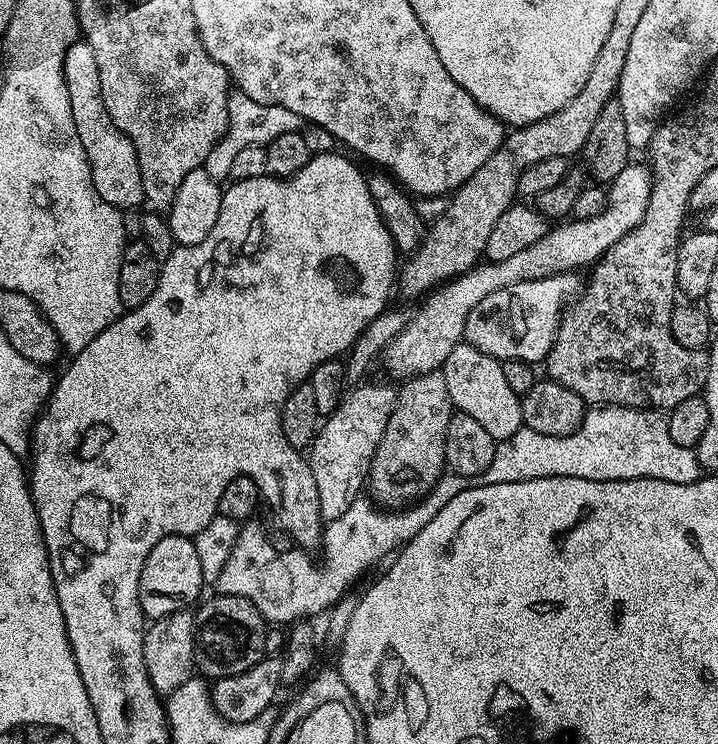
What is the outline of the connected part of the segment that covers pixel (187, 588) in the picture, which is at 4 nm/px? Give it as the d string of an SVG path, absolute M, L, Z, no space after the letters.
M167 536L154 546L154 550L150 550L146 566L142 566L140 605L149 621L161 620L195 605L201 599L200 591L205 591L205 588L195 539L191 536Z

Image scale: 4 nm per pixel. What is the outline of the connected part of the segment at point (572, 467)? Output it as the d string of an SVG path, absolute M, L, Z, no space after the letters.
M592 406L585 411L584 421L576 432L569 436L547 436L522 427L509 440L497 443L494 462L478 478L481 484L498 482L522 482L534 478L551 476L573 476L591 480L641 480L654 478L666 482L694 482L699 480L702 469L695 451L686 446L678 446L668 433L667 419L659 411L643 408L622 408L619 406Z

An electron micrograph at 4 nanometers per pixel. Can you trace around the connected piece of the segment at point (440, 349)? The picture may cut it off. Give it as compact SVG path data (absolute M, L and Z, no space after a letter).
M629 162L622 174L607 185L608 205L602 214L594 214L594 218L585 220L569 219L549 227L545 236L538 238L534 246L526 246L526 250L506 258L502 262L477 263L475 268L455 277L439 288L428 293L424 304L408 317L408 325L382 349L384 368L392 376L411 378L427 372L443 369L446 358L450 358L450 350L464 340L464 327L468 311L482 298L494 296L501 288L514 286L523 280L541 280L556 272L571 272L580 267L591 266L604 256L618 238L625 236L634 226L642 222L646 214L646 206L652 189L652 177L649 169L636 162Z

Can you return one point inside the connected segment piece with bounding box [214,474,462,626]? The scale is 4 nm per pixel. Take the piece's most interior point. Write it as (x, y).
(286, 586)

